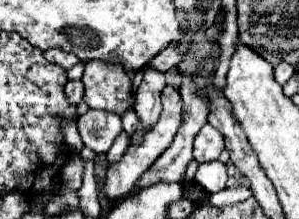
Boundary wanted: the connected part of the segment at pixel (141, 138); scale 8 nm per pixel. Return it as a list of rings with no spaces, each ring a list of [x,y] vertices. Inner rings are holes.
[[[167,85],[161,93],[161,103],[163,103],[163,111],[161,111],[161,117],[159,117],[157,125],[153,125],[151,129],[141,129],[141,125],[139,125],[135,129],[135,133],[131,135],[131,137],[137,137],[137,141],[131,141],[131,145],[127,147],[123,157],[107,167],[107,177],[105,177],[105,183],[103,183],[105,199],[115,201],[115,199],[127,197],[133,191],[133,187],[137,185],[137,181],[141,179],[141,175],[149,169],[149,165],[153,165],[153,161],[157,161],[157,157],[171,145],[171,141],[173,141],[173,137],[179,129],[179,123],[181,123],[181,97],[179,97],[179,91],[171,85]]]

